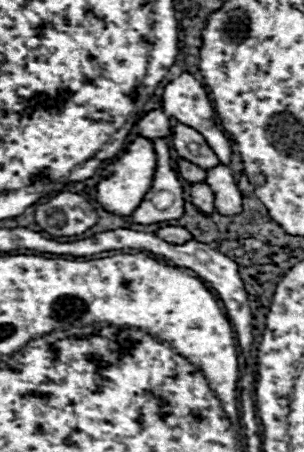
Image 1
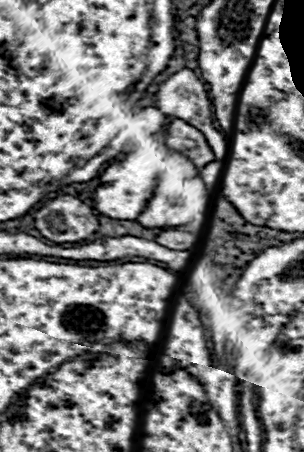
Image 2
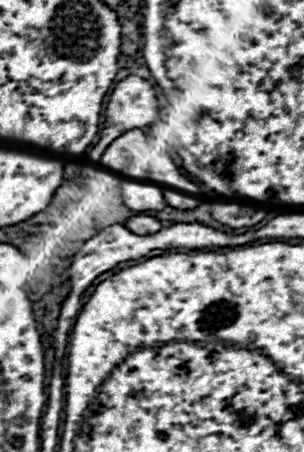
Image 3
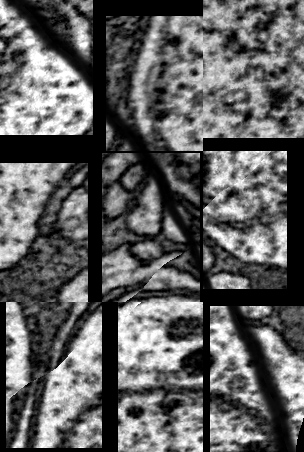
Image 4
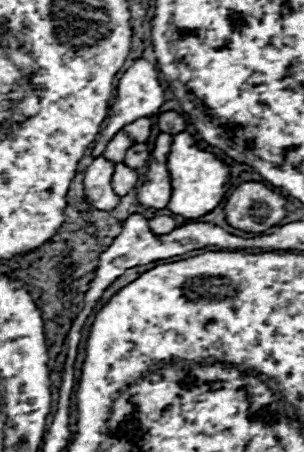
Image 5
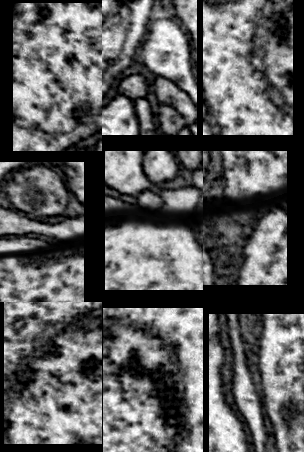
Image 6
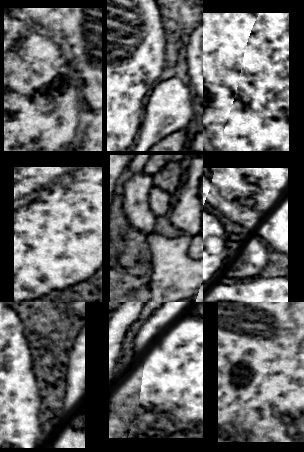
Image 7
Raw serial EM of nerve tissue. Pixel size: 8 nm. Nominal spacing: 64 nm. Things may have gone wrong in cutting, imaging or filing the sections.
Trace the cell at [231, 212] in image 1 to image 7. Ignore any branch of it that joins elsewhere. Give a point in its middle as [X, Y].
[135, 192]

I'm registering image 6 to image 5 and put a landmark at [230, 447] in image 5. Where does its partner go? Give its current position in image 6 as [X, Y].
[74, 384]

